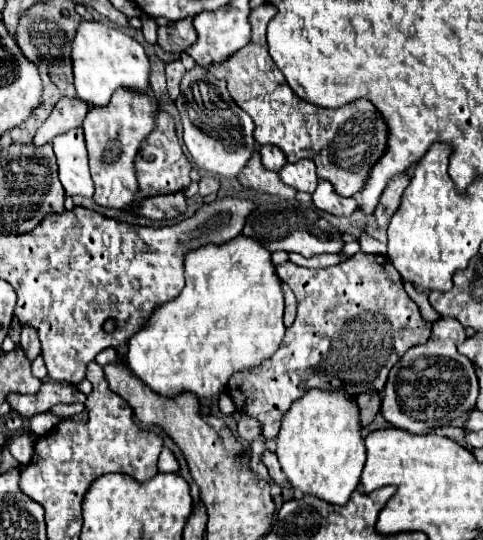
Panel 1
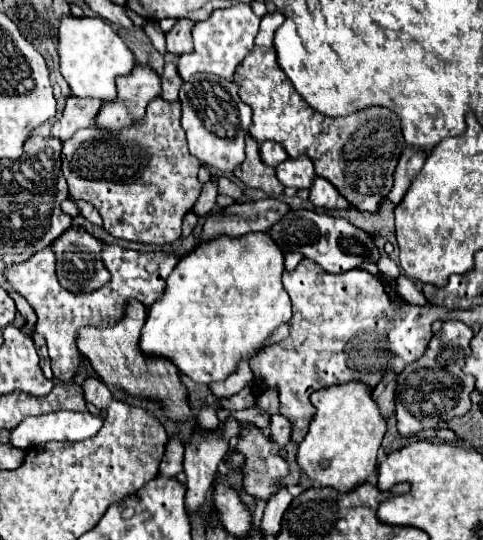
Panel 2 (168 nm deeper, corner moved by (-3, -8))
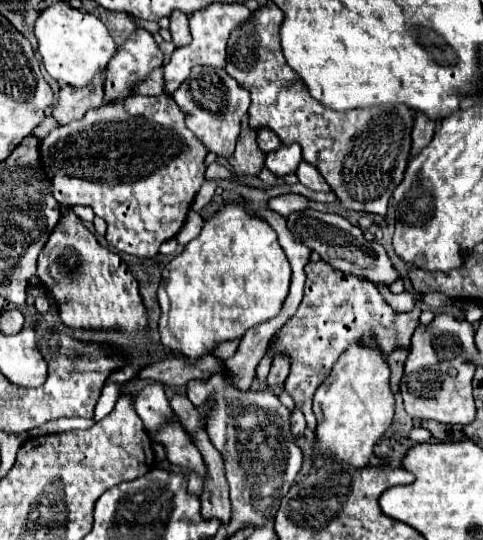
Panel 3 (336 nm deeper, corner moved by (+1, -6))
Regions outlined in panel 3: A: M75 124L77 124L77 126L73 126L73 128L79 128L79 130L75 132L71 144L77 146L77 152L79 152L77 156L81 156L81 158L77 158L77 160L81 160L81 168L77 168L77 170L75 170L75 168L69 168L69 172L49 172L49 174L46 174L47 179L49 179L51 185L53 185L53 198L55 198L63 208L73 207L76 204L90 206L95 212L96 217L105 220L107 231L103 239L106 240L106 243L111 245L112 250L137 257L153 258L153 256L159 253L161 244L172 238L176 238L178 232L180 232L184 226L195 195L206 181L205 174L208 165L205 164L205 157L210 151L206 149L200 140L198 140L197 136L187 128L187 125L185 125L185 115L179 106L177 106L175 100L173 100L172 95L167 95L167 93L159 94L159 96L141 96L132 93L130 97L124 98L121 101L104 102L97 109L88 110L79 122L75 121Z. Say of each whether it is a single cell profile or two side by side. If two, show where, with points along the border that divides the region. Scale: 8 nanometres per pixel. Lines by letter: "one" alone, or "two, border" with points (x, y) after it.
A: one

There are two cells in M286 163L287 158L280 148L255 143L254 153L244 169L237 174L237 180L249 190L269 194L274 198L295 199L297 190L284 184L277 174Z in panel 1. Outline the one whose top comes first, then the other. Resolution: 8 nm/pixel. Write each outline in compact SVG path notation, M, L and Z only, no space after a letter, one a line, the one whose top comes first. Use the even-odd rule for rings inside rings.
M255 143L254 153L252 153L244 169L237 174L237 180L249 190L269 194L274 198L295 199L297 190L284 184L277 172L267 170L261 164L259 147L260 145Z
M273 145L260 146L259 154L261 157L261 164L263 164L267 170L273 170L273 172L280 172L287 163L284 152Z

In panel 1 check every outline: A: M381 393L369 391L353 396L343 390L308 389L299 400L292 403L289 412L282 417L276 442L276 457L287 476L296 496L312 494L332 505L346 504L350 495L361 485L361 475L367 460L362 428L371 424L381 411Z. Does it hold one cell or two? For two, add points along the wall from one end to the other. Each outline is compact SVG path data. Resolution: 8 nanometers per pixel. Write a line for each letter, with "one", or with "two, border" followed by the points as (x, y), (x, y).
A: two, border (355, 397), (359, 408), (360, 423), (363, 426)

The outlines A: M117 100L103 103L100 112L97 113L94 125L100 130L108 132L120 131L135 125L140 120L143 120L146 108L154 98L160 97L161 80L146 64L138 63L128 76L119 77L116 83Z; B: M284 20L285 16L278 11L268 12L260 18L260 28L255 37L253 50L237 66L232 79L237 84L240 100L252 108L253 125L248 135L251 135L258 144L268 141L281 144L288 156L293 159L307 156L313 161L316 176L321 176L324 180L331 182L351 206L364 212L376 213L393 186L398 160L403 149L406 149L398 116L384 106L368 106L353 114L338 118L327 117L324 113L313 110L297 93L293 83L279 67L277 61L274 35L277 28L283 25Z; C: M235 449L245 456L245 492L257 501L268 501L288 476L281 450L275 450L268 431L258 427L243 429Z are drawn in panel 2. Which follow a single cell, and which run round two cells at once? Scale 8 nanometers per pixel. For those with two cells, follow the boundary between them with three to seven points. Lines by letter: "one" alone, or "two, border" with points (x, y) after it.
A: one
B: one
C: one

